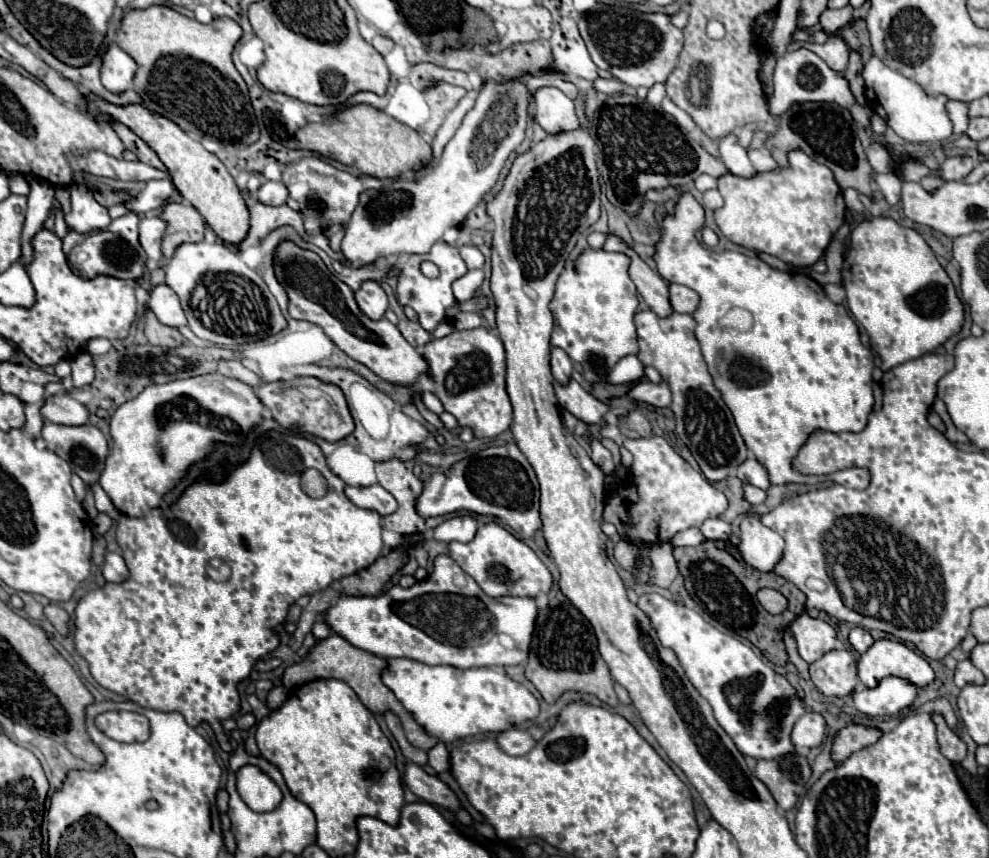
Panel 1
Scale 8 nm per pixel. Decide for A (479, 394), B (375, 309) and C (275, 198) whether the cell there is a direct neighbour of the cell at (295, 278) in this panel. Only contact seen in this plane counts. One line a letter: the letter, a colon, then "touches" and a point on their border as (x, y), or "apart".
A: touches (425, 361)
B: touches (357, 303)
C: apart

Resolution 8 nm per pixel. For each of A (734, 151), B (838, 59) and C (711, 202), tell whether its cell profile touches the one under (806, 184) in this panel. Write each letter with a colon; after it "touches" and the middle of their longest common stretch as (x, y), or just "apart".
A: touches (740, 175)
B: apart
C: touches (722, 199)

